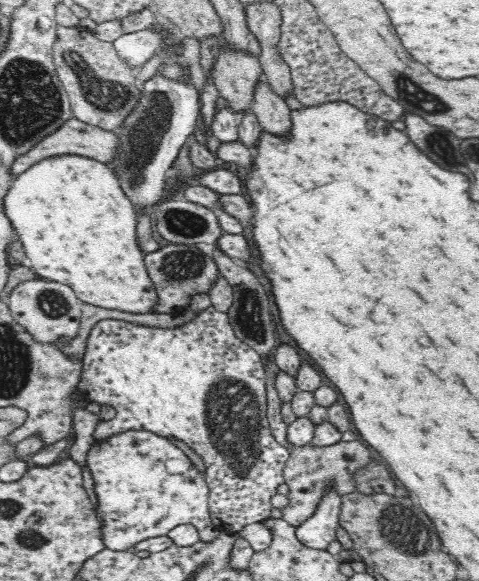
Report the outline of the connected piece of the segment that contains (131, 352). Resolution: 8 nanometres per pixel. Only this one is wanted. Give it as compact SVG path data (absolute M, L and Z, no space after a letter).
M213 306L204 309L195 319L181 324L178 328L156 328L156 326L144 326L136 322L128 322L118 319L102 319L92 327L87 336L86 357L83 361L81 380L77 385L80 395L86 402L111 405L116 409L117 415L108 422L97 423L92 436L96 440L106 439L108 435L118 434L129 430L146 430L165 438L176 438L186 442L192 447L207 466L205 480L209 487L209 510L211 511L211 522L214 527L222 532L239 532L244 525L260 523L270 517L272 503L270 497L276 493L276 487L283 482L283 469L288 461L290 450L276 441L270 430L267 419L267 392L266 392L266 371L261 356L252 347L246 345L234 335L229 323L227 313L217 311Z

